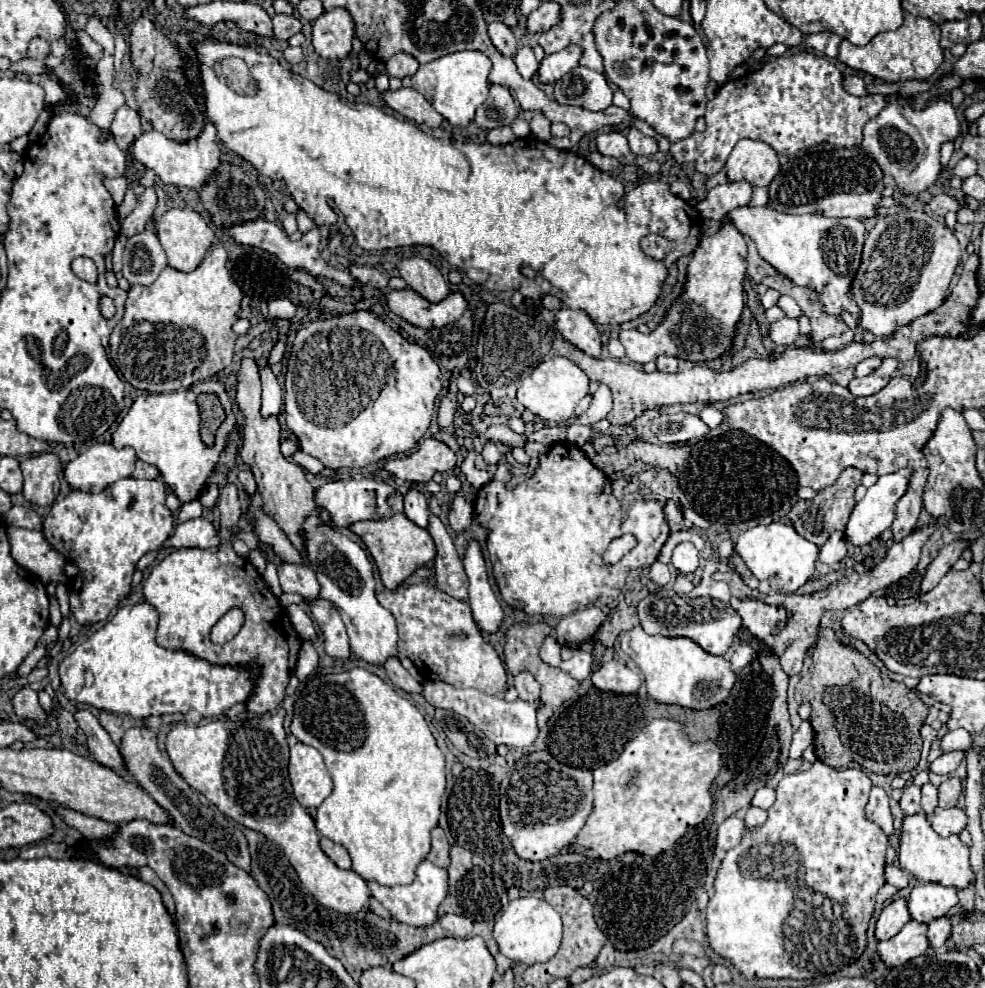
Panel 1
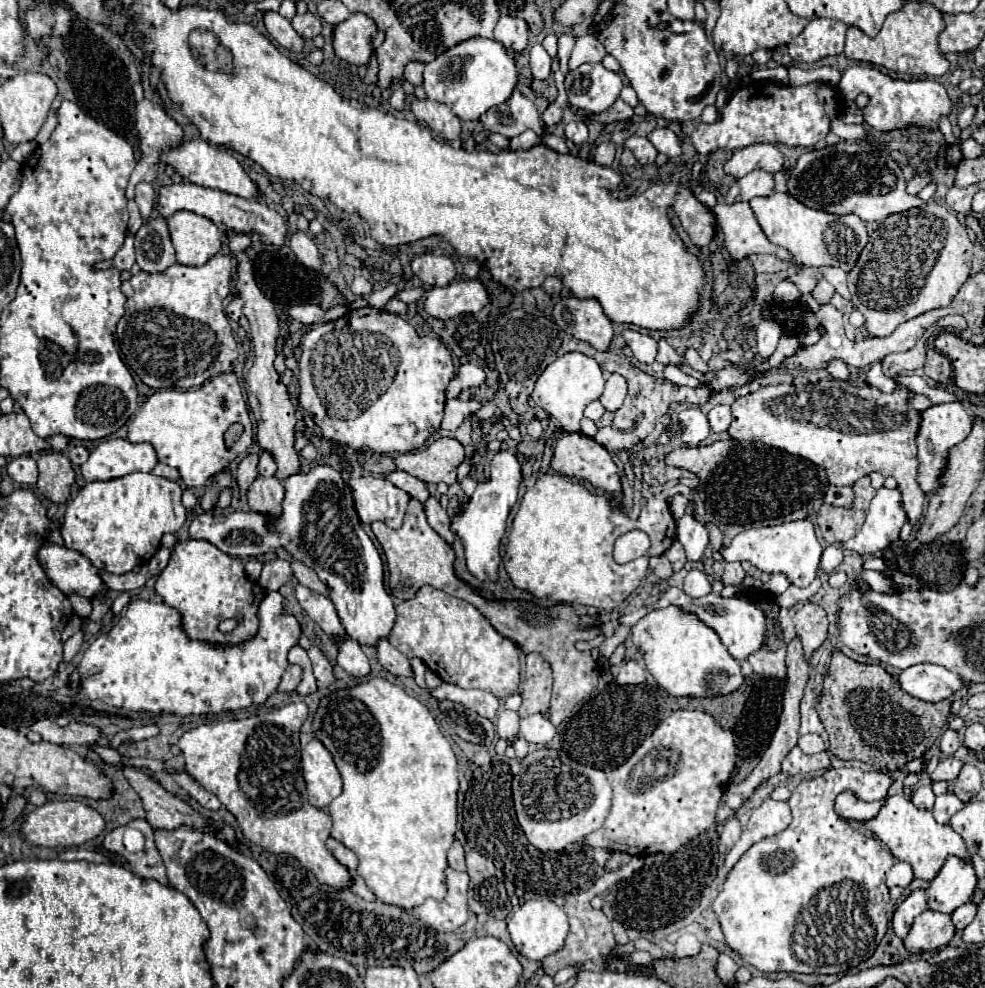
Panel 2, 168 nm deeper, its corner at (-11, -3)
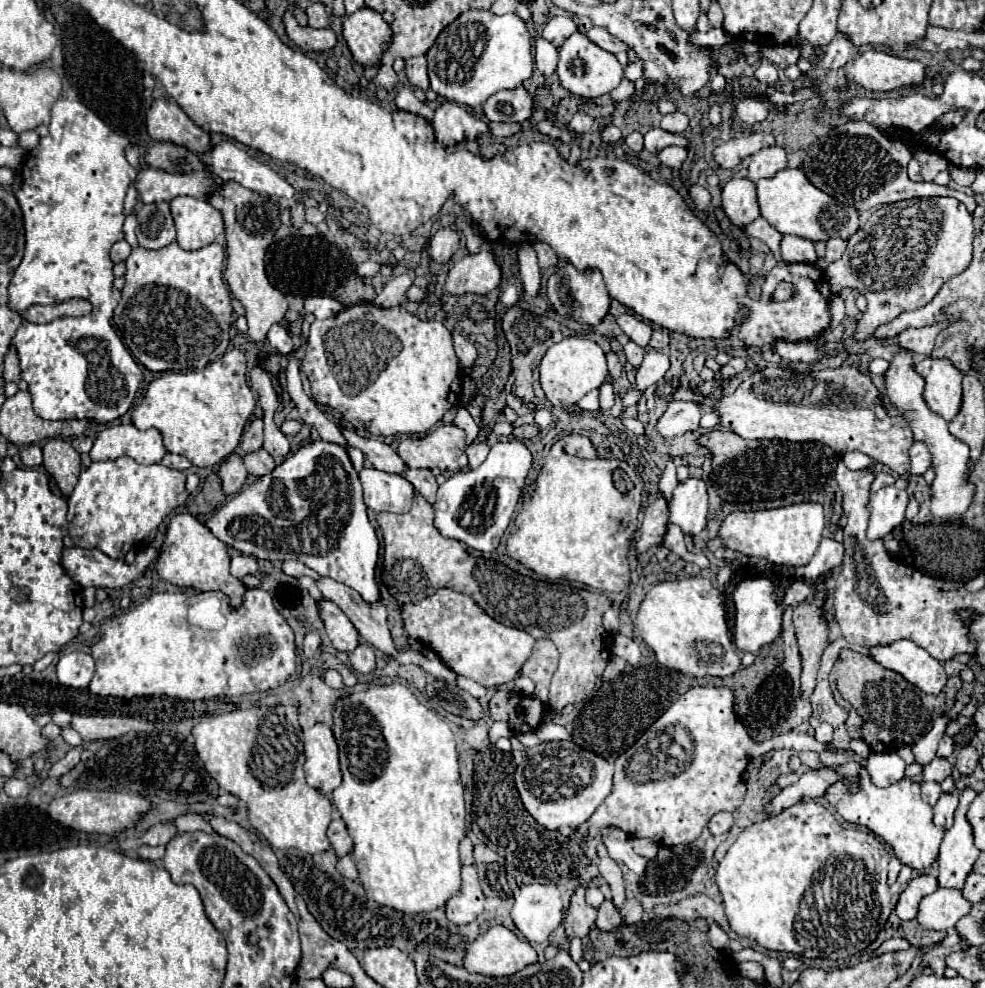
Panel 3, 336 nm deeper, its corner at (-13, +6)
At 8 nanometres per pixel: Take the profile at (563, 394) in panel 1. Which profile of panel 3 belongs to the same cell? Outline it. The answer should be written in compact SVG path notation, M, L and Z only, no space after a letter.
M571 336L563 338L561 342L553 344L547 354L543 356L539 364L539 382L547 396L547 400L553 406L573 406L577 404L585 394L599 388L607 378L607 362L605 352L599 348L597 342L593 342L587 336Z

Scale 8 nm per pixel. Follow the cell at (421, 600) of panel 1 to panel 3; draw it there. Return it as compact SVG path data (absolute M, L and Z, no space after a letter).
M441 588L421 602L403 604L401 622L409 638L431 648L453 672L467 676L485 688L515 680L535 644L535 638L525 630L493 620L473 598L449 588Z

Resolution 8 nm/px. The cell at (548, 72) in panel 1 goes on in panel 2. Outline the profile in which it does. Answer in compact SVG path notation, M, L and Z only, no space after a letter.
M593 33L591 35L583 35L575 43L575 49L573 49L571 59L569 59L569 69L579 67L581 63L599 63L599 61L603 61L605 55L607 55L607 51L599 43L597 35L593 35Z

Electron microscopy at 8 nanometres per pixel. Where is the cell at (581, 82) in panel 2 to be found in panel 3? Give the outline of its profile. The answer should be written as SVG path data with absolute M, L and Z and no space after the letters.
M575 32L561 46L557 74L563 88L581 98L601 98L603 94L609 94L613 88L617 88L619 82L623 80L623 68L617 62L617 58L611 52L605 52L593 42L589 42L581 32Z

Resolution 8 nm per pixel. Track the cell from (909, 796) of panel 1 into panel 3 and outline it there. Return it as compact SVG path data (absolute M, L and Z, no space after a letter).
M921 782L921 796L927 804L933 806L941 796L941 786L937 782Z

